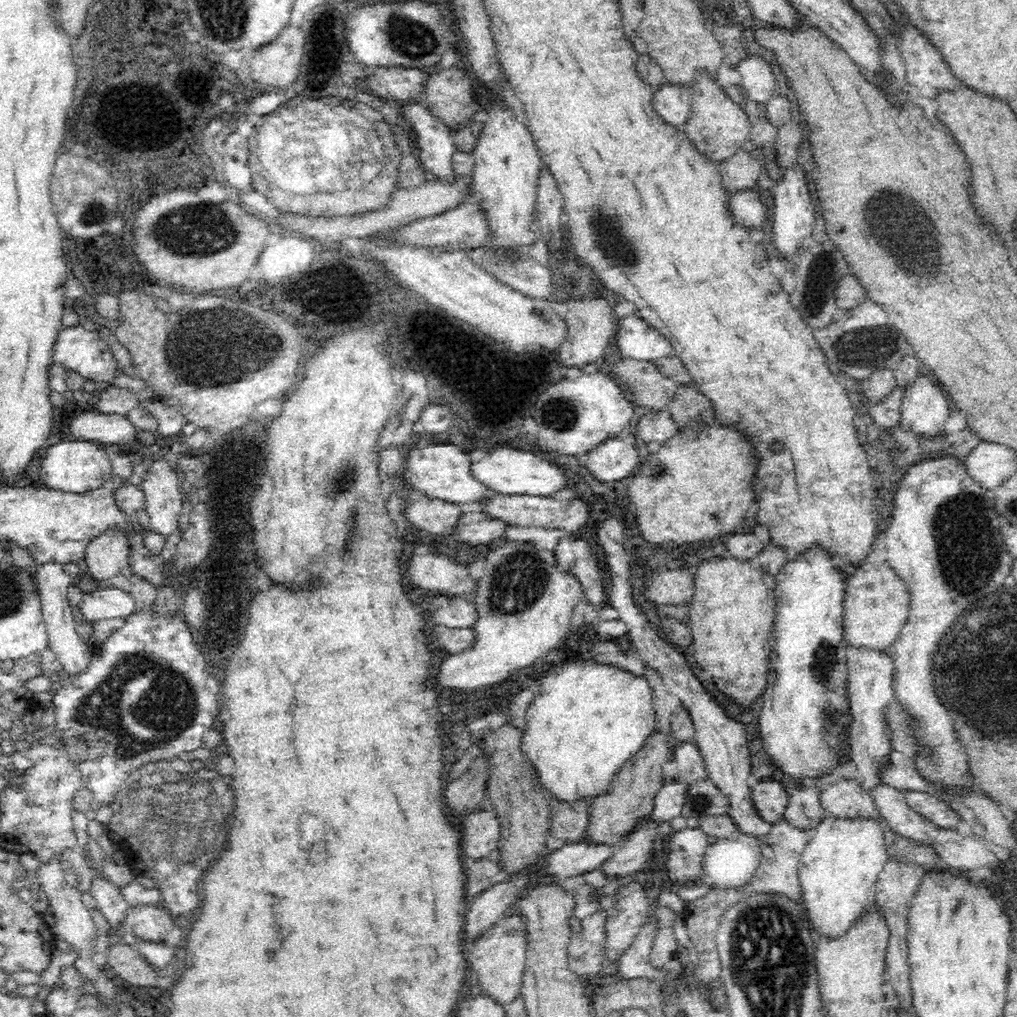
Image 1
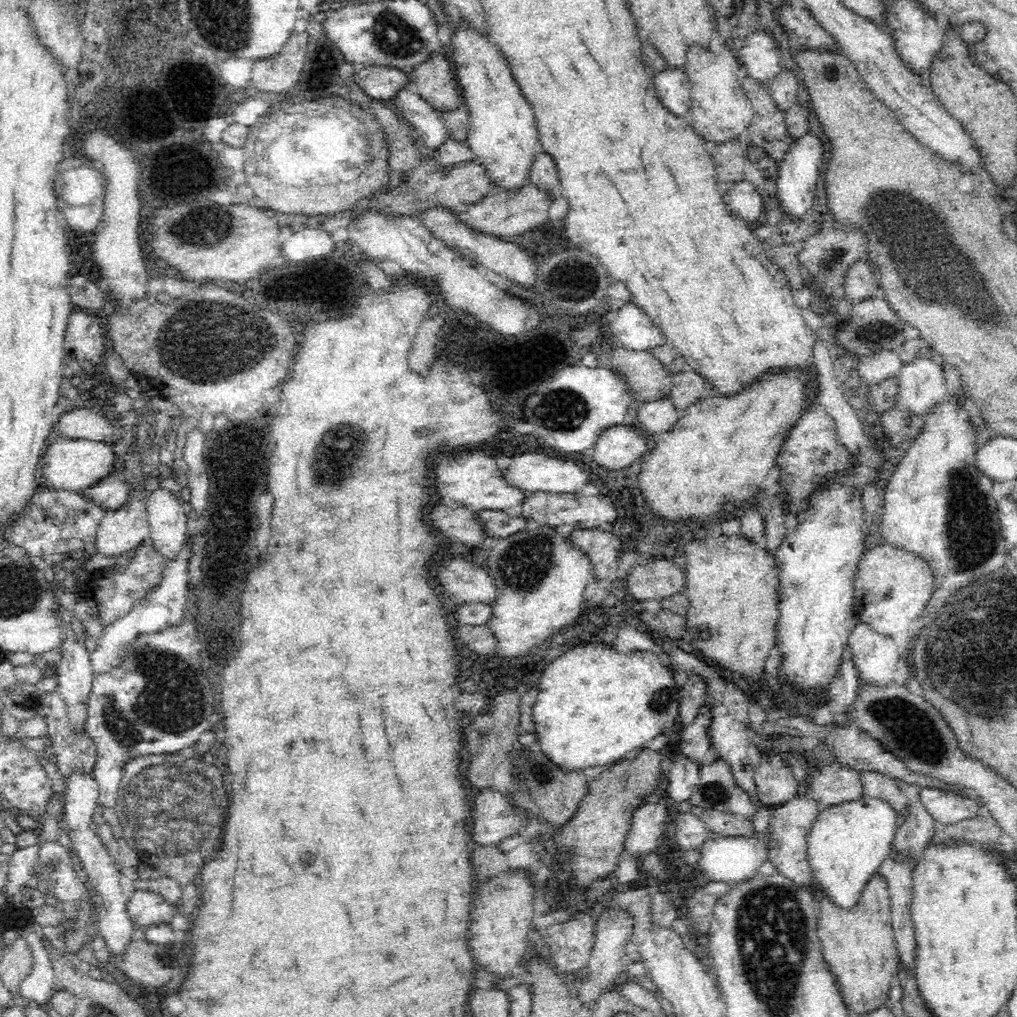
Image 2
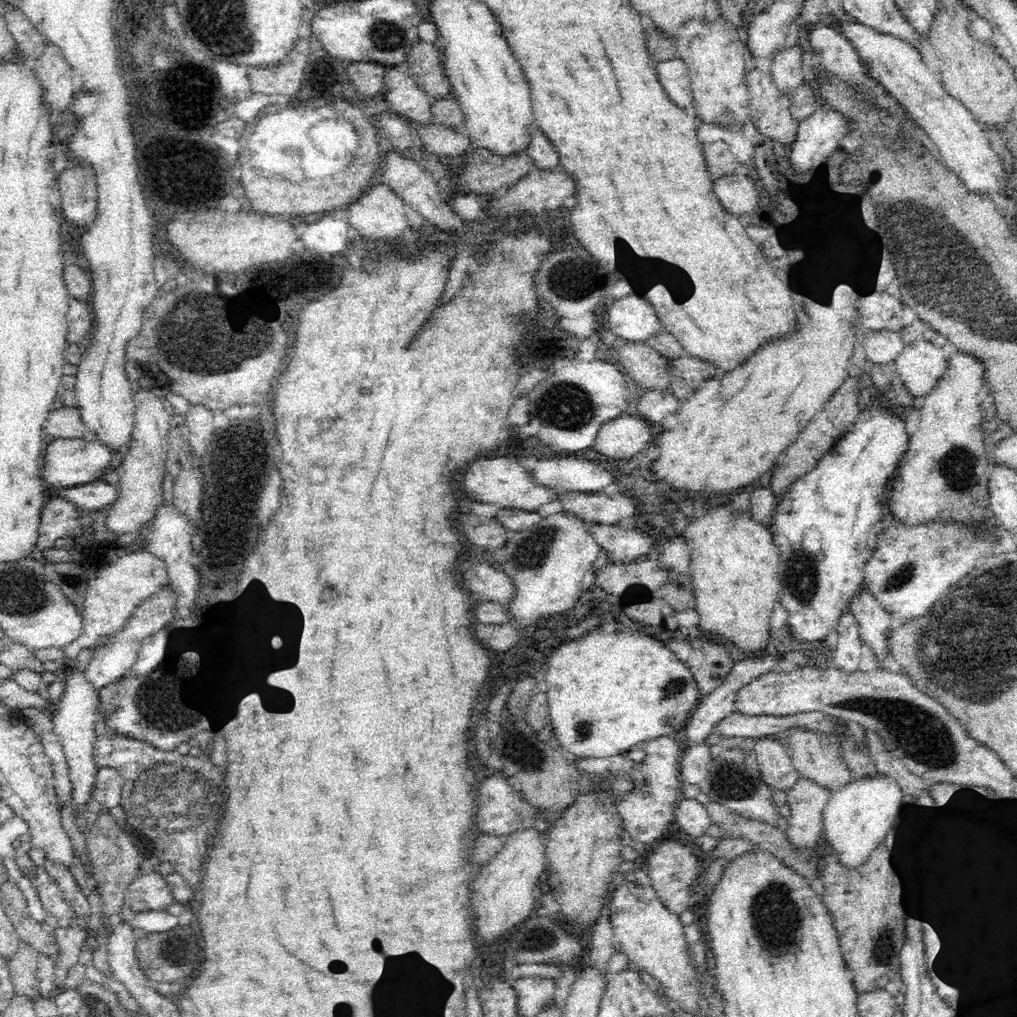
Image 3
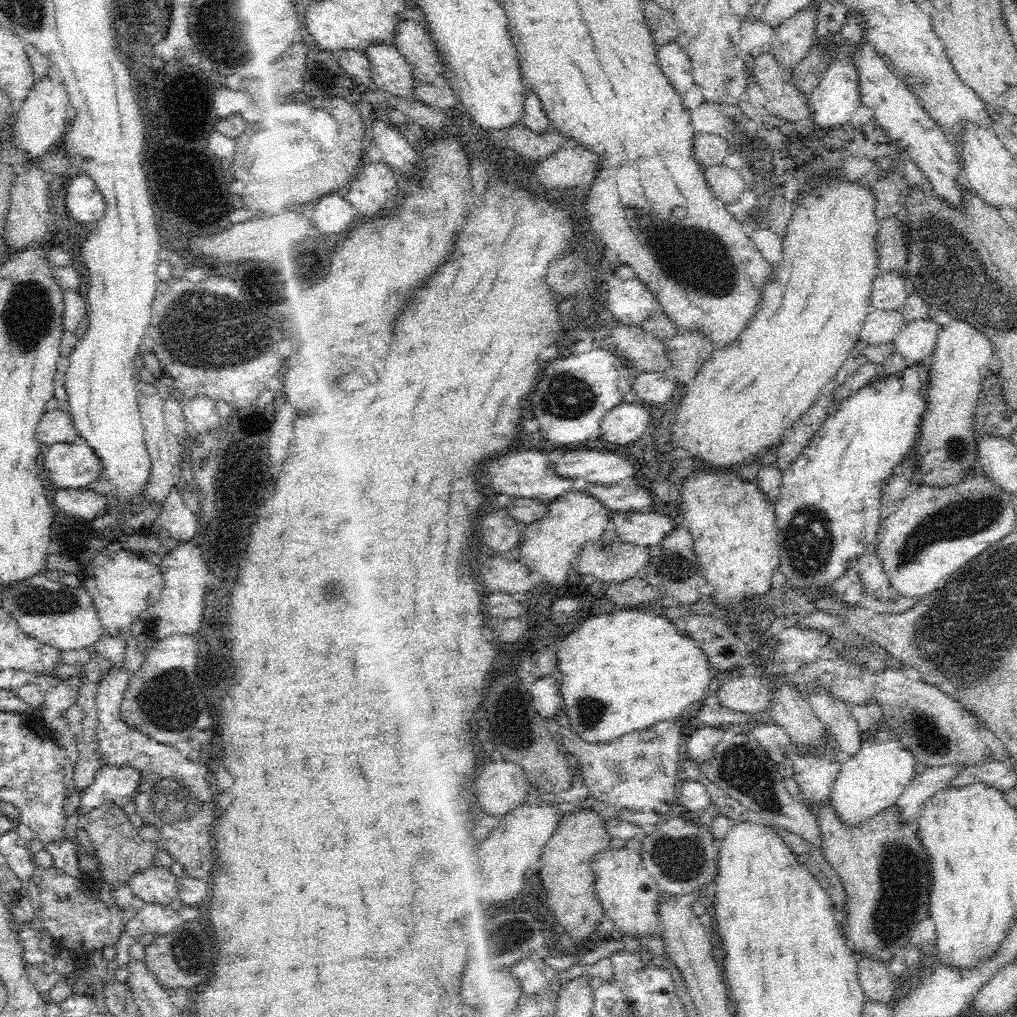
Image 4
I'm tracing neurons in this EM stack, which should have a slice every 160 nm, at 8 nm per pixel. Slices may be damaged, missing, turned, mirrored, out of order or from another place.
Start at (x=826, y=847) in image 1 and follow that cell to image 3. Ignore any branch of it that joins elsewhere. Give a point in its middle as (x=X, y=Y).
(x=858, y=817)

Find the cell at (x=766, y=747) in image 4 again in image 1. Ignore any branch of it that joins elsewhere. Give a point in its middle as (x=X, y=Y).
(x=770, y=797)

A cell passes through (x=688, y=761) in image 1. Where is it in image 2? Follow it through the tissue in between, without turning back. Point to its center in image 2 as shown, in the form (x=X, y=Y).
(x=696, y=739)

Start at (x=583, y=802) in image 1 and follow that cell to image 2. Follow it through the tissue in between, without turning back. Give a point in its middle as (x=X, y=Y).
(x=557, y=792)

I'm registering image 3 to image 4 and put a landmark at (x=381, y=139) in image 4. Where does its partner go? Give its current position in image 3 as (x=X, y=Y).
(x=383, y=145)

